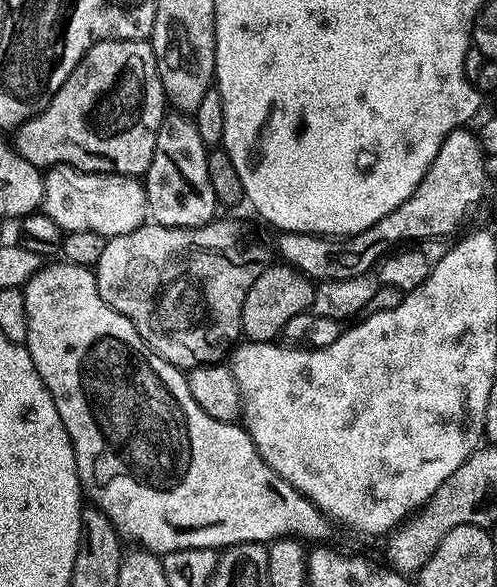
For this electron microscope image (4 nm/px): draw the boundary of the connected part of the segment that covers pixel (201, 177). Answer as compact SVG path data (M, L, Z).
M178 109L163 115L156 137L156 149L152 153L152 165L148 165L144 176L146 188L146 210L153 222L165 227L204 227L215 222L214 210L220 207L216 193L212 193L212 181L208 181L208 145L200 137L193 118Z

